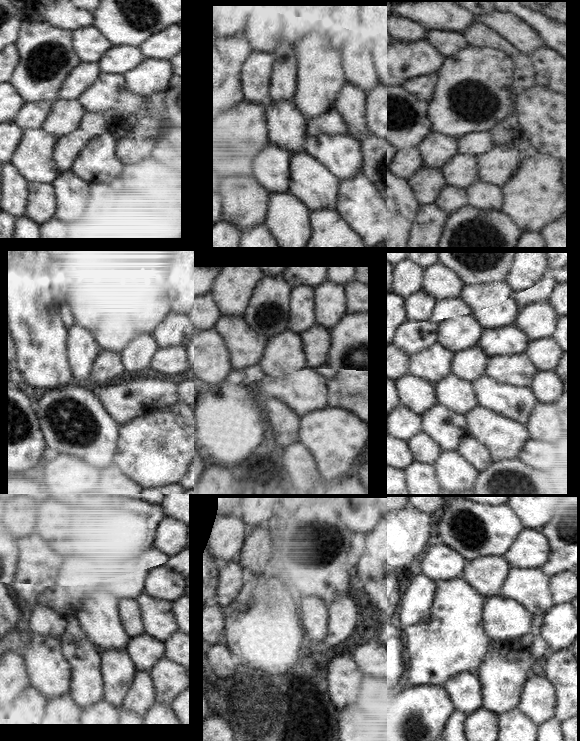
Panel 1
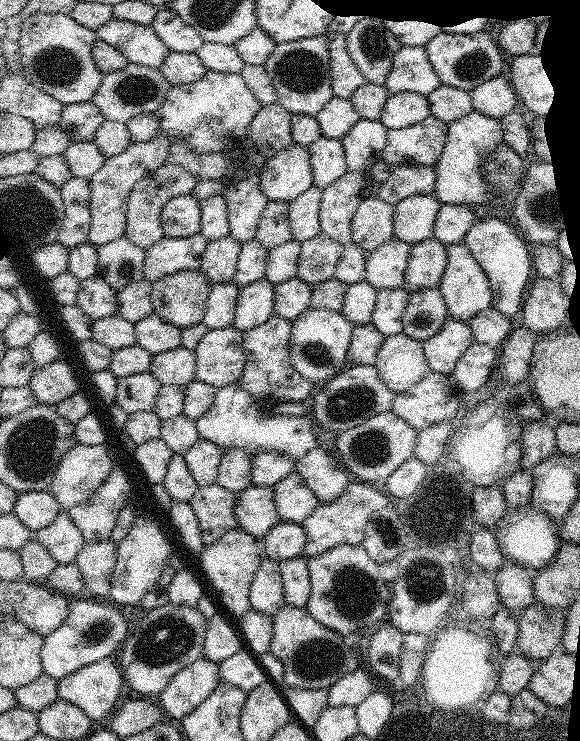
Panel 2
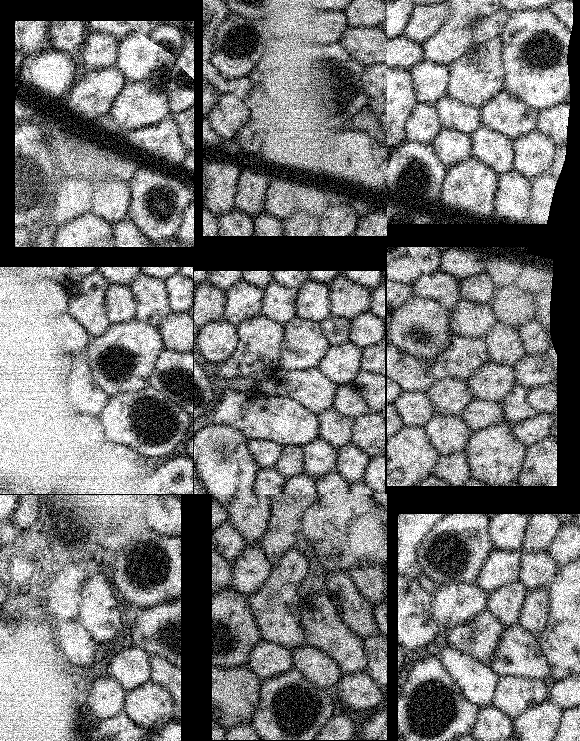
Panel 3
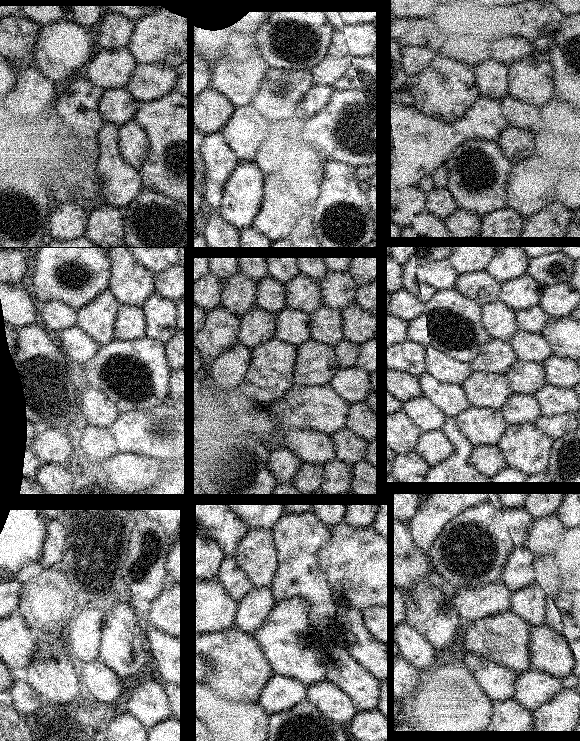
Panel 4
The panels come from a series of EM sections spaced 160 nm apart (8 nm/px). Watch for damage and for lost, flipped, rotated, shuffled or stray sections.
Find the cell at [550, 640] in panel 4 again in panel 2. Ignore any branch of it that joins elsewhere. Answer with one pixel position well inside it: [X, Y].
[43, 613]

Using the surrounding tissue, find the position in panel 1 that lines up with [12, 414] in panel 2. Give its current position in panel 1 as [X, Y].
[536, 471]

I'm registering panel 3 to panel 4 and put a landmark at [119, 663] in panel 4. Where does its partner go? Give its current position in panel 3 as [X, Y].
[97, 628]

